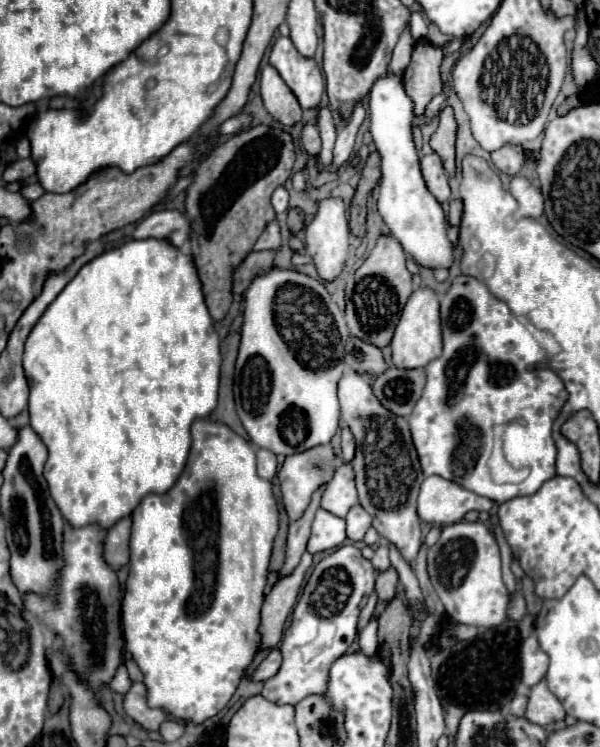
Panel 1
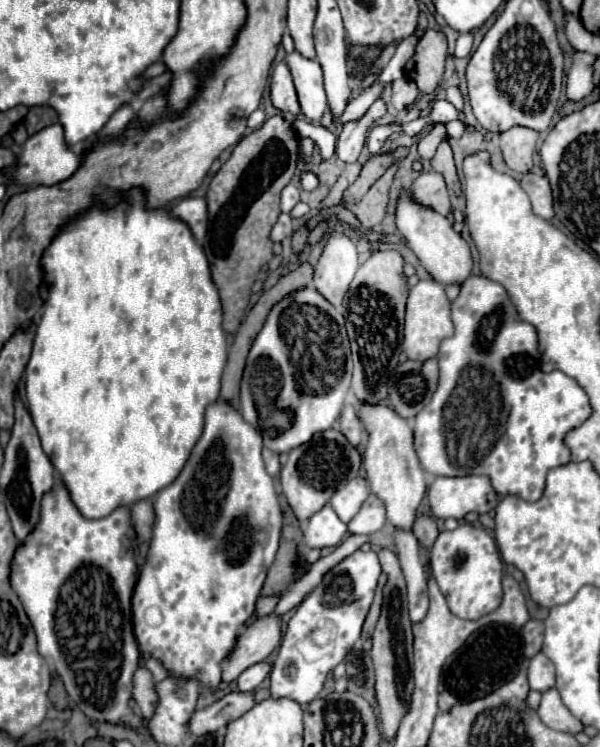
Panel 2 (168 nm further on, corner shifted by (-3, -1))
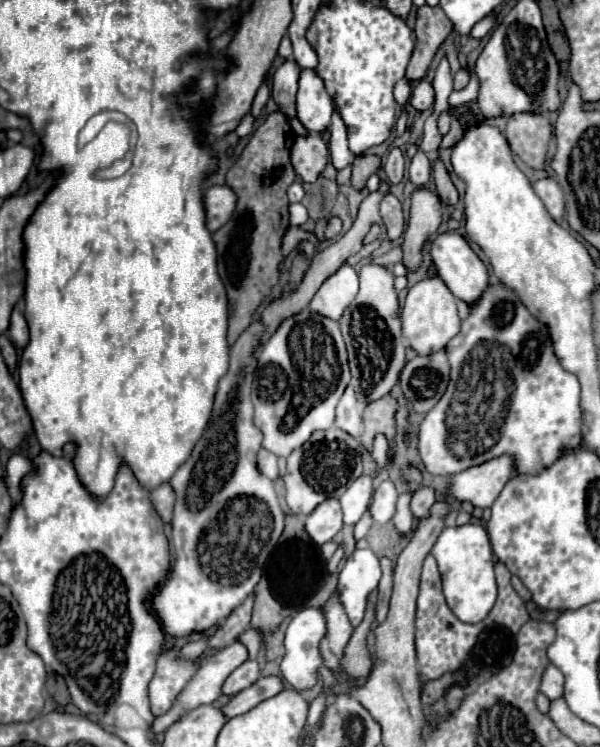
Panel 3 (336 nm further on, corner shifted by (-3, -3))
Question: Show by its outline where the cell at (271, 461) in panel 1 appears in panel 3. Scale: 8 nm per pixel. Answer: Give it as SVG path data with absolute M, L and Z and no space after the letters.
M260 449L258 451L258 469L270 477L270 479L276 479L278 477L278 457L266 449Z

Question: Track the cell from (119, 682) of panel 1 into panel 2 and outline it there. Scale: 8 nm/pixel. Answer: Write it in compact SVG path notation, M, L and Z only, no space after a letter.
M138 667L134 673L132 699L142 709L144 719L150 719L154 713L154 707L156 707L156 693L154 693L154 679L146 671L146 667Z

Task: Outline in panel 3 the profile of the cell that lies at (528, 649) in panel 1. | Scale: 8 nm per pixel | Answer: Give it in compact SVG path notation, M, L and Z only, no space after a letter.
M548 665L548 669L542 675L542 683L540 683L540 691L550 699L560 699L564 693L564 675L558 667Z

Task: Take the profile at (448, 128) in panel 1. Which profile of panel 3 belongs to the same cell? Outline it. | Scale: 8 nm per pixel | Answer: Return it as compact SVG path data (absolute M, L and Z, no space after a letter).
M440 159L434 163L434 181L436 181L436 193L442 201L442 205L456 205L458 203L458 191L452 185L450 175L448 175L448 171Z

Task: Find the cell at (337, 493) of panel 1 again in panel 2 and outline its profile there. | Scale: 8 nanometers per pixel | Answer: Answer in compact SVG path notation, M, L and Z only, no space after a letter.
M356 477L334 493L334 497L330 499L330 507L336 511L336 515L344 523L348 523L358 513L358 509L362 507L362 503L366 501L368 495L370 495L370 491L368 491L366 479Z

